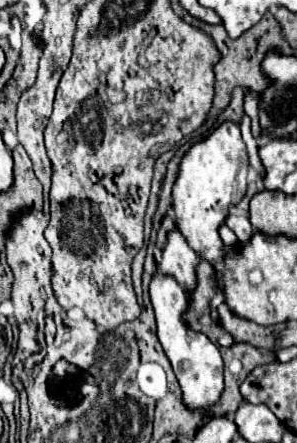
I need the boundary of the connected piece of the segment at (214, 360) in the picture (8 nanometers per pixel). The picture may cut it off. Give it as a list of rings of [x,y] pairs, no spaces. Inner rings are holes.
[[[155,274],[151,280],[151,286],[149,286],[149,294],[151,294],[151,302],[155,308],[155,316],[157,316],[157,334],[159,334],[159,340],[163,344],[167,358],[171,360],[175,376],[181,384],[183,402],[189,410],[193,410],[193,412],[199,410],[199,412],[207,414],[219,402],[223,388],[225,388],[225,384],[223,384],[225,364],[221,358],[219,344],[211,342],[209,336],[205,336],[203,332],[191,330],[183,322],[183,314],[189,308],[189,296],[177,284],[175,278]]]

